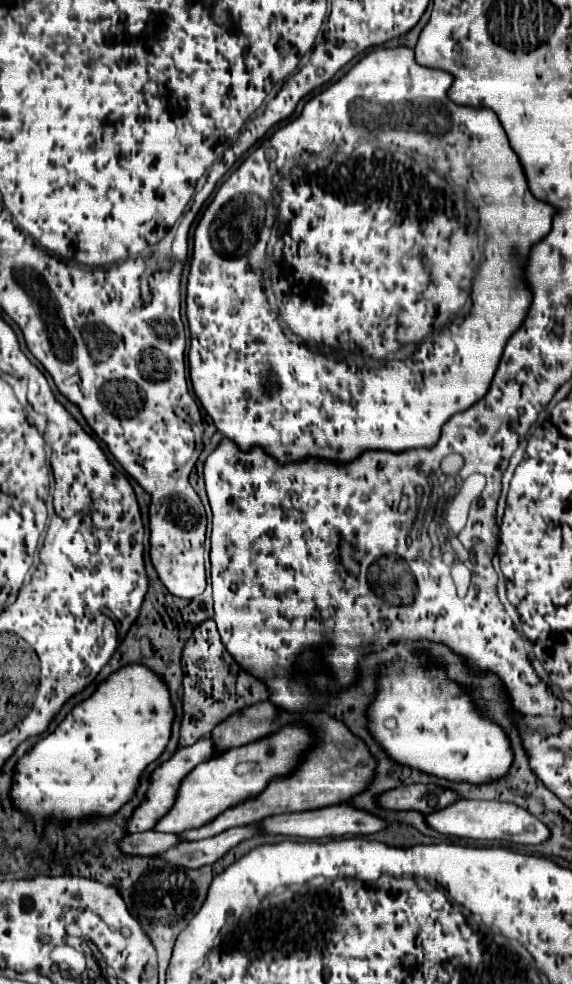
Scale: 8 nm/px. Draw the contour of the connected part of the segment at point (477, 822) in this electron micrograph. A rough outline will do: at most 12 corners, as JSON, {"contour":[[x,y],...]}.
{"contour":[[460,800],[428,824],[474,840],[542,844],[528,810],[496,800]]}

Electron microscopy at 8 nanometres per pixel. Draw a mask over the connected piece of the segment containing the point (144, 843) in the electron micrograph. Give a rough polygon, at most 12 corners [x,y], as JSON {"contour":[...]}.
{"contour":[[166,832],[128,834],[128,854],[164,854],[182,838]]}

